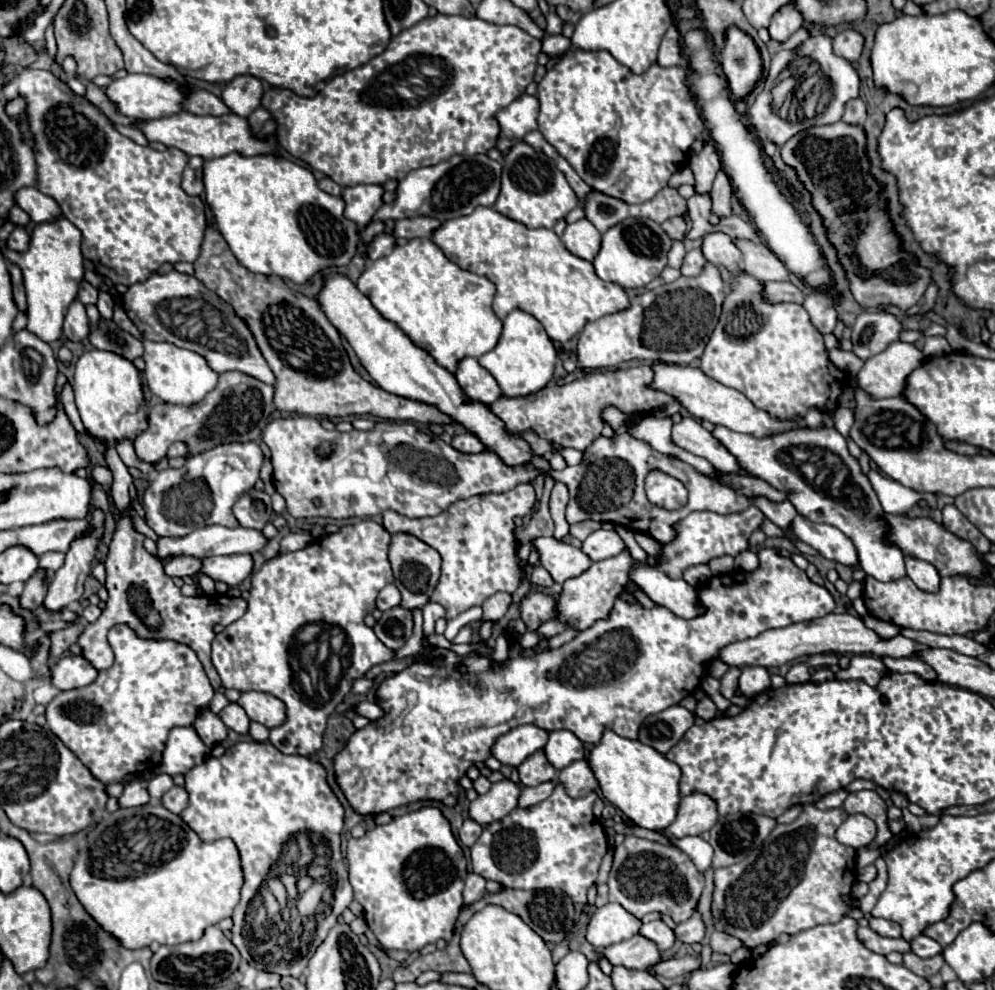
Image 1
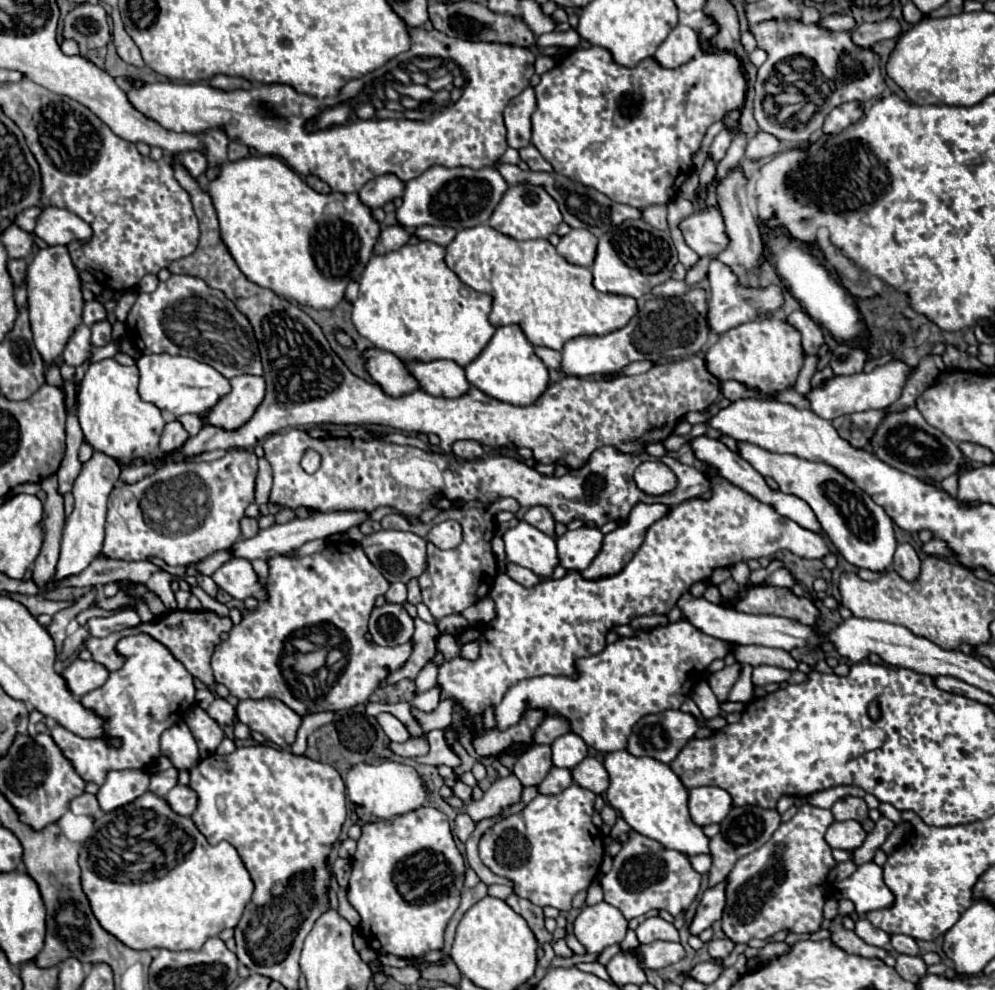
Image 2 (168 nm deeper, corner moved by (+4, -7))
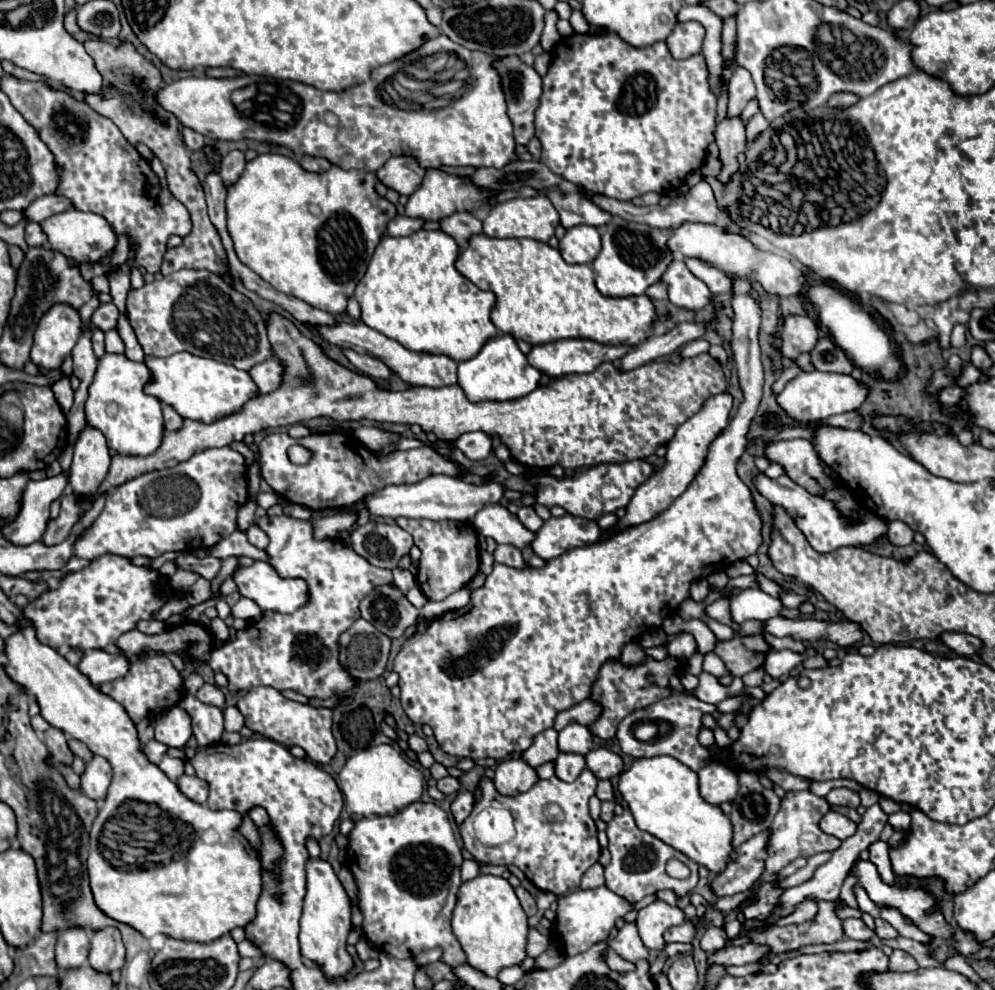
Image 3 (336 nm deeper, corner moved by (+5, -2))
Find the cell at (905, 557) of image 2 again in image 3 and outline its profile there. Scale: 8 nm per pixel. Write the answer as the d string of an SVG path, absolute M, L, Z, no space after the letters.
M891 521L887 529L887 541L895 547L905 547L913 541L913 531L901 521Z

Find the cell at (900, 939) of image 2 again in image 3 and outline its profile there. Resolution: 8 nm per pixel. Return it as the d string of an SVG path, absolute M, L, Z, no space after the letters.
M875 919L875 933L881 939L895 939L895 937L899 937L897 929L893 929L887 921L881 921L881 919Z

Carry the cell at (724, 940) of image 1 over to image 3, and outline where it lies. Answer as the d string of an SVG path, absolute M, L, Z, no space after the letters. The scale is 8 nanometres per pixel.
M709 927L705 931L705 935L701 937L701 949L705 953L713 953L717 949L723 949L727 945L727 935L723 929L717 929L717 927Z

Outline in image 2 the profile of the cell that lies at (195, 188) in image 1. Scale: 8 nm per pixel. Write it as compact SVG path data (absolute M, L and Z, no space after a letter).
M190 150L190 152L186 152L186 154L182 154L184 158L182 158L182 164L186 166L186 170L194 176L194 178L198 178L200 174L204 174L206 172L206 156L204 156L204 152L200 152L200 150Z

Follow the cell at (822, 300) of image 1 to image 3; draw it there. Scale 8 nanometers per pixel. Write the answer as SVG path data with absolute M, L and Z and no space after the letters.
M789 315L783 323L783 355L797 359L817 345L817 323L809 315Z

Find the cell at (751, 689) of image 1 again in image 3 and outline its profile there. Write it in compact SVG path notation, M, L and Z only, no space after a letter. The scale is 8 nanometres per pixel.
M807 647L805 655L799 655L793 651L769 651L765 657L765 663L763 663L763 669L771 677L781 677L781 675L787 675L789 671L793 671L805 657L809 657L813 653L815 651L809 647Z

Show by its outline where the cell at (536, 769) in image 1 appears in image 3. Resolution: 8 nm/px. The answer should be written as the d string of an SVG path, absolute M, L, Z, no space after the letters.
M547 729L543 733L539 733L533 741L533 745L523 751L521 759L531 765L533 769L549 763L549 761L555 761L559 755L559 749L557 749L557 731L555 729Z

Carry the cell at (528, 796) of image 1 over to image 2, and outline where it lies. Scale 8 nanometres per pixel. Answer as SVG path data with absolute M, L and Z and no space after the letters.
M554 766L550 770L550 774L538 784L538 788L542 794L558 794L558 792L566 790L570 784L572 784L572 772Z

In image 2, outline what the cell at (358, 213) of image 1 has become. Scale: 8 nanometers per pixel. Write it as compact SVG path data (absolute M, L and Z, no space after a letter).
M382 174L366 182L366 186L358 194L366 206L378 208L394 198L400 198L402 192L404 192L404 182L400 178L394 178L394 174Z

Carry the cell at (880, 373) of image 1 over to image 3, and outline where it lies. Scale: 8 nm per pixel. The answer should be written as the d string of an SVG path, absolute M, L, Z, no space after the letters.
M809 371L809 373L799 373L791 383L785 385L785 389L779 393L777 403L781 409L793 419L793 421L819 421L827 419L835 413L845 413L845 411L855 411L861 407L871 393L871 387L861 383L859 379L851 375L841 375L841 373L821 373L821 371Z

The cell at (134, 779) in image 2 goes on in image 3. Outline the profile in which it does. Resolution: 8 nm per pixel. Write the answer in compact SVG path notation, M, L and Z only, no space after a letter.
M93 757L85 765L85 773L81 775L81 789L87 797L95 801L103 801L107 797L107 789L113 781L113 767L105 757Z

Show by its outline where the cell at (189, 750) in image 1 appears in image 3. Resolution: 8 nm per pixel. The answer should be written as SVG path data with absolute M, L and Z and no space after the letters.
M181 707L167 709L155 719L155 739L167 747L185 747L191 739L191 721Z

